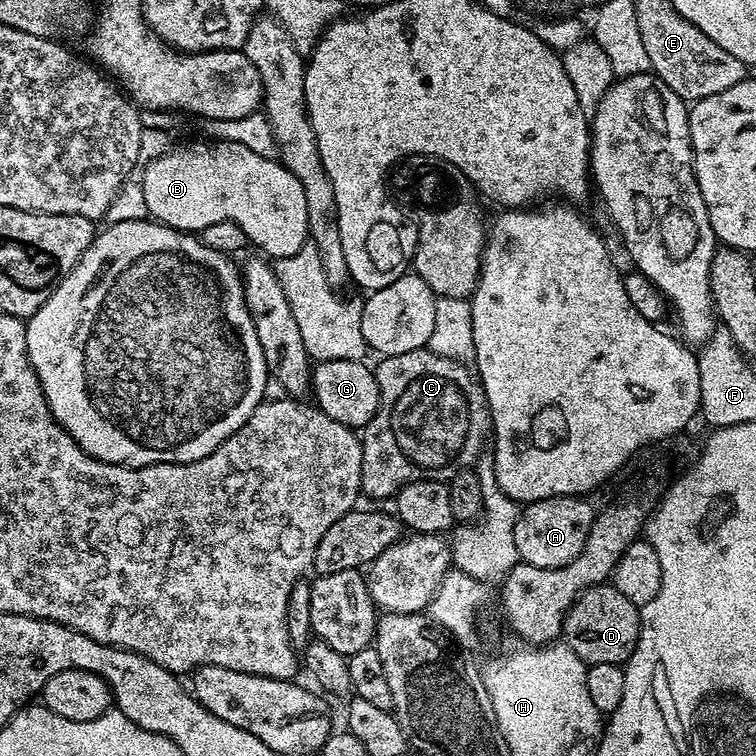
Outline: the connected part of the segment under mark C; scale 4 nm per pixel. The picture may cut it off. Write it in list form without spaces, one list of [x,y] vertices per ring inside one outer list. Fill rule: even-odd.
[[[428,347],[410,350],[410,354],[394,354],[385,356],[379,361],[380,365],[375,365],[374,371],[376,381],[380,387],[380,397],[378,398],[378,410],[374,418],[362,430],[362,474],[360,475],[360,490],[366,497],[372,500],[384,500],[395,497],[400,488],[416,480],[453,480],[458,473],[471,469],[476,461],[480,459],[485,451],[484,439],[490,436],[490,417],[488,414],[488,399],[484,396],[484,387],[480,385],[479,379],[474,375],[473,369],[467,363],[450,358],[442,358],[434,354]]]

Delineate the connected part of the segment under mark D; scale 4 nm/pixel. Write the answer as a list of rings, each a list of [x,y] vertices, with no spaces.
[[[610,582],[593,584],[580,593],[570,611],[564,616],[563,643],[587,665],[623,665],[627,663],[637,644],[640,633],[639,609],[639,605],[619,593]]]

